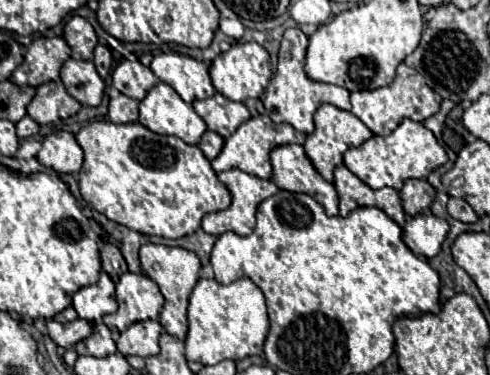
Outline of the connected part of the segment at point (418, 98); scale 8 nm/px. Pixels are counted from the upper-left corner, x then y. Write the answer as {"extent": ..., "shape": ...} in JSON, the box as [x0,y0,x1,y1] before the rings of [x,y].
{"extent":[351,64,439,136],"shape":[[[399,64],[397,76],[391,86],[353,92],[351,104],[353,104],[351,112],[377,136],[389,136],[405,118],[423,122],[425,118],[439,112],[439,102],[435,100],[435,92],[431,92],[431,88],[423,80],[423,76],[419,76],[419,72],[415,72],[415,68],[411,68],[407,64]]]}

